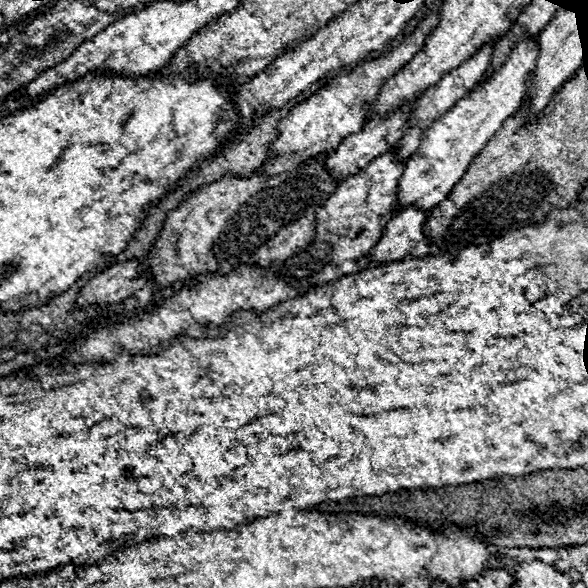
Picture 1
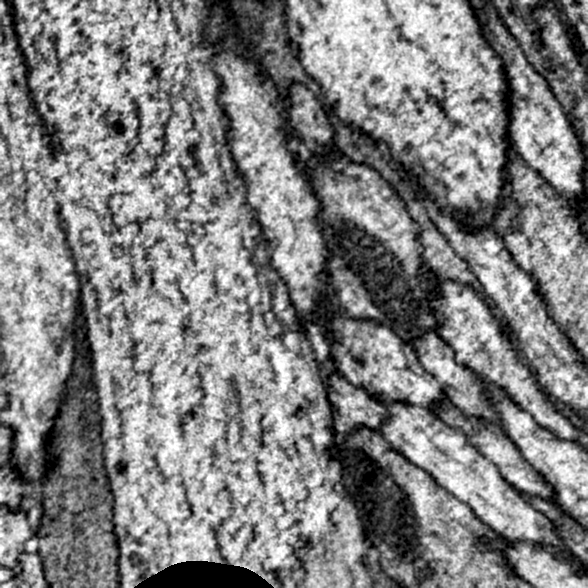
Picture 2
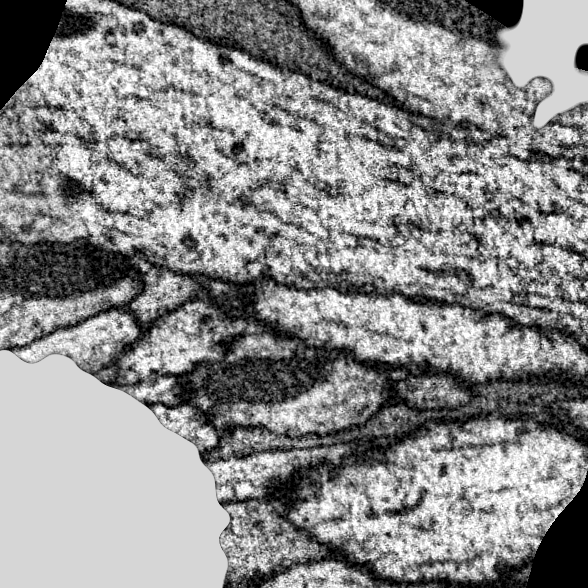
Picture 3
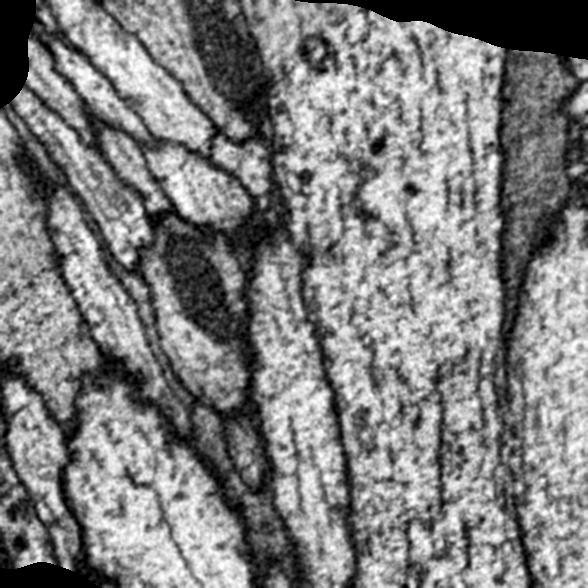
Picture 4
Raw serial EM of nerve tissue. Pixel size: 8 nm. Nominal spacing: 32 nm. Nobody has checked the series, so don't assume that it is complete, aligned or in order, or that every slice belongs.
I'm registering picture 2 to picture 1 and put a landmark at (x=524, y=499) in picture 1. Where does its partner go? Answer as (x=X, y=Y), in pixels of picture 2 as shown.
(x=88, y=523)

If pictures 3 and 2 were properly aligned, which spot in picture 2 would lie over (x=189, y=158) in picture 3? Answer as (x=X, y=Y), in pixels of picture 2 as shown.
(x=225, y=451)

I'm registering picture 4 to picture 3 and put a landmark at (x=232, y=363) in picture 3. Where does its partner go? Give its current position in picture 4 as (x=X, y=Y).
(x=208, y=260)

